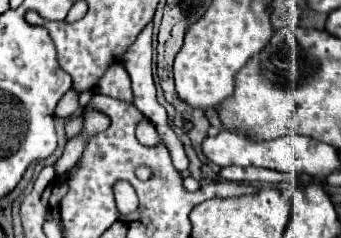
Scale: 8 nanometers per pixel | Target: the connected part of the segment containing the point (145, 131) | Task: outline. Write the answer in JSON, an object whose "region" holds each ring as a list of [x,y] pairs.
{"region":[[[146,119],[138,124],[136,138],[140,144],[146,144],[146,146],[158,146],[160,144],[160,138],[158,138],[154,126]]]}

